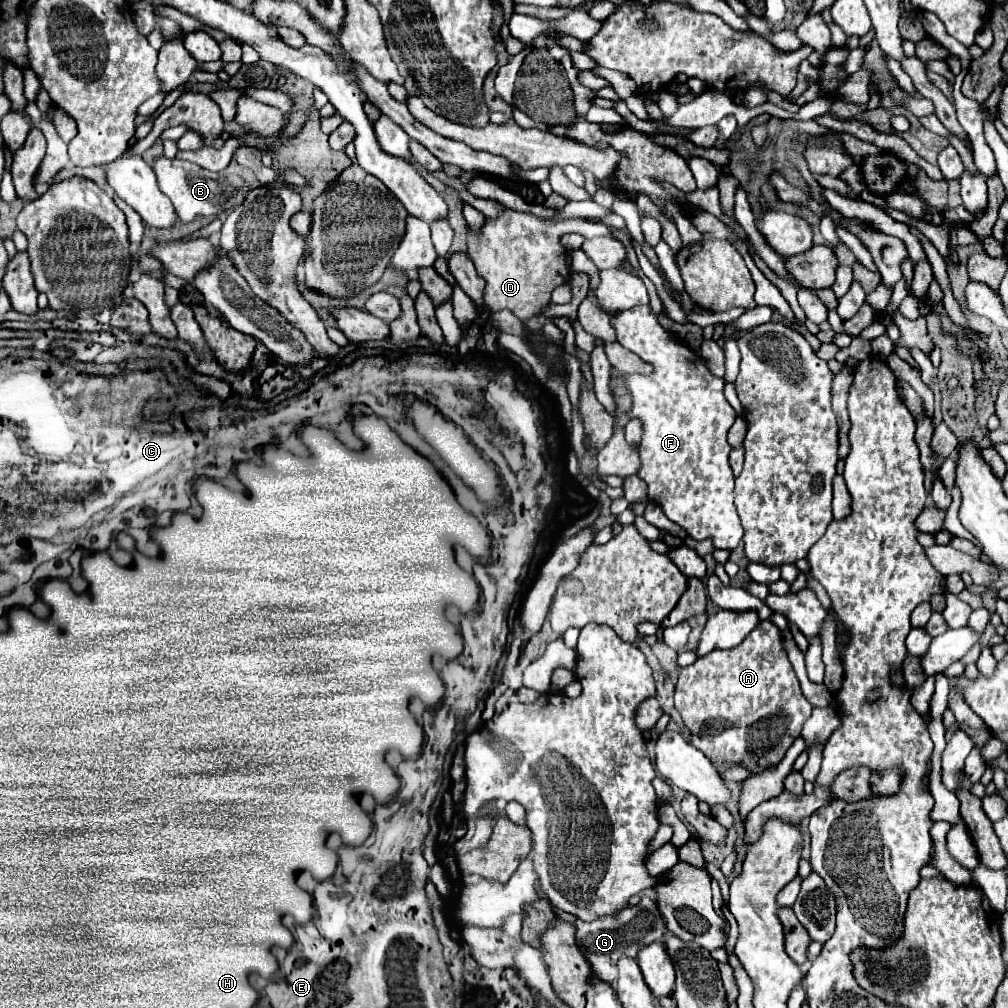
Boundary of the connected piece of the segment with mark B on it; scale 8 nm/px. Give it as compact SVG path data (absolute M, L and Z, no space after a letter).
M160 157L154 161L154 171L158 175L160 191L172 201L178 217L182 223L192 223L196 219L208 219L208 217L220 217L224 219L230 209L236 209L244 201L244 191L250 191L250 183L244 183L240 175L234 173L212 173L206 171L190 161L180 159L166 159Z

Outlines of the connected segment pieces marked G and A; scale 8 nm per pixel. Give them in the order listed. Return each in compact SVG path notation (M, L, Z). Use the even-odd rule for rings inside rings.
M646 891L642 893L642 901L634 907L628 907L618 913L618 917L602 917L600 921L584 923L576 921L576 941L578 947L582 949L590 969L592 969L592 979L594 981L604 981L604 983L614 983L618 979L618 959L620 957L636 957L638 951L654 941L660 941L666 933L666 925L662 915L658 913L654 893Z
M760 621L740 645L726 651L712 651L680 669L674 701L684 725L692 733L692 745L696 749L700 749L714 765L722 765L724 761L742 763L752 775L778 765L794 739L800 737L804 721L812 715L812 705L802 695L800 681L782 649L780 629L770 621Z

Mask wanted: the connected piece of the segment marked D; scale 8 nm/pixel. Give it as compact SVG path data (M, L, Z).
M506 209L498 219L486 219L486 225L482 227L480 235L468 231L468 257L474 261L478 275L486 281L484 289L484 303L490 311L500 311L508 309L512 311L518 319L528 319L532 315L538 315L544 311L550 303L550 295L558 285L564 285L570 277L570 267L568 267L568 257L564 247L560 245L560 237L564 233L592 233L592 235L610 235L614 237L612 229L606 225L598 223L588 223L582 219L574 221L564 221L564 223L552 223L548 219L540 219L530 213L516 213Z

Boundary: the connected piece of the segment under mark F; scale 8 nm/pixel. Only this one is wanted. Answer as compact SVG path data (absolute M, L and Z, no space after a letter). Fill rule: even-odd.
M636 305L634 309L620 311L610 315L610 325L616 331L616 339L622 347L636 353L644 363L652 365L652 373L622 373L622 385L632 397L632 407L628 411L628 419L638 419L642 423L642 441L638 445L640 469L638 477L648 485L648 499L660 505L662 513L678 523L690 539L704 541L712 539L714 549L736 549L742 539L742 525L734 507L734 475L728 465L730 445L726 435L736 419L736 411L724 397L724 381L714 377L700 355L678 343L656 319L650 305Z

